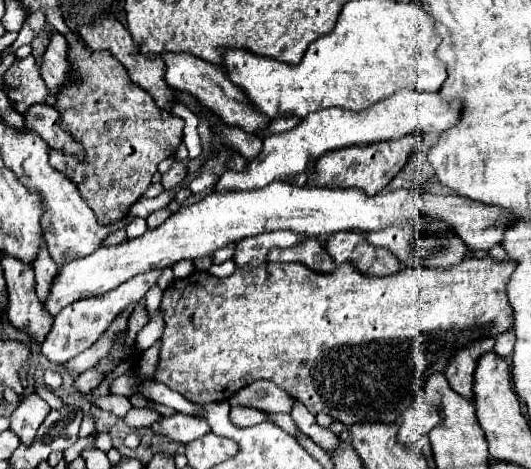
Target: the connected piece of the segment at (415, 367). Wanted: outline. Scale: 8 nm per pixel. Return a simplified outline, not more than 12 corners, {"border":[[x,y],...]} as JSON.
{"border":[[513,260],[193,272],[157,382],[397,422],[513,328]]}

